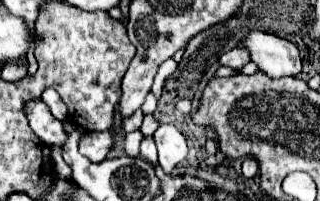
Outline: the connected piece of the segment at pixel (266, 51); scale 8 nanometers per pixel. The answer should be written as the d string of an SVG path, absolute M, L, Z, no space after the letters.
M249 31L241 41L239 47L245 49L251 61L263 71L267 77L295 77L301 73L301 55L297 45L291 41L277 37L273 33L263 31Z

